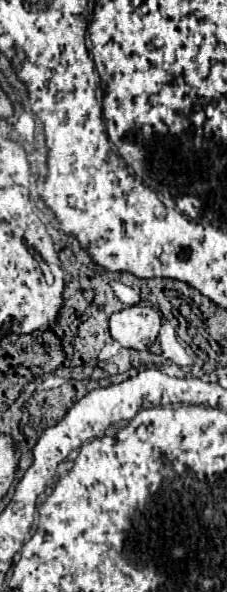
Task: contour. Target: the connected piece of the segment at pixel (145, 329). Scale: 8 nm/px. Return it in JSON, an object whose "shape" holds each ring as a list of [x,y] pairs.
{"shape":[[[151,306],[123,308],[109,318],[109,332],[123,348],[145,350],[149,348],[161,330],[161,314]]]}

